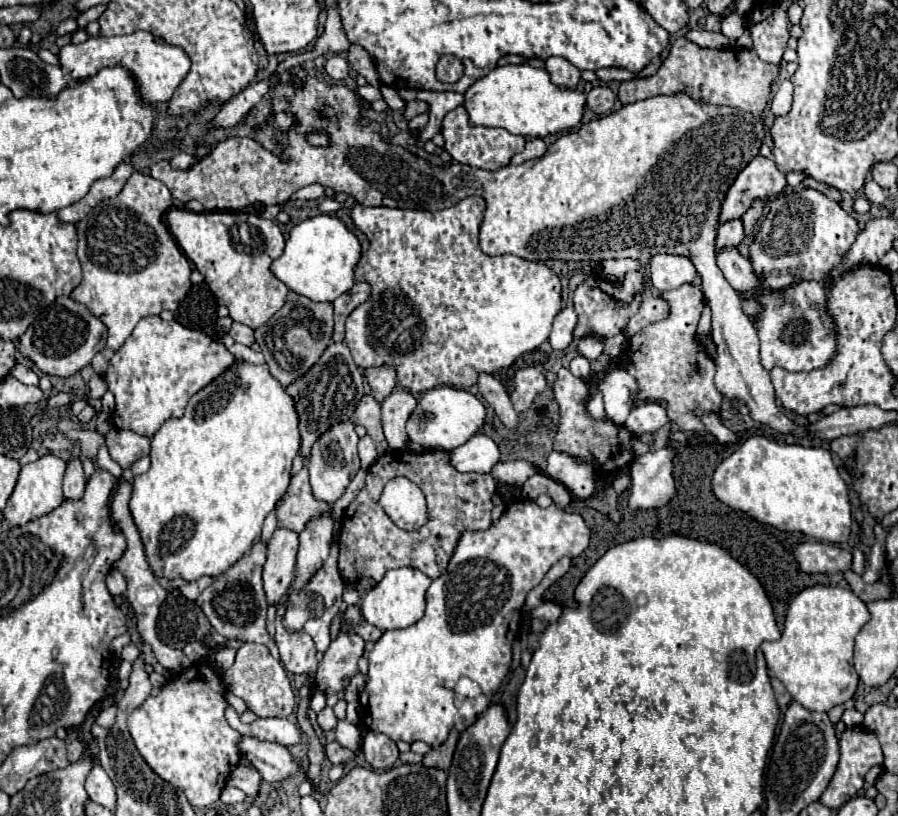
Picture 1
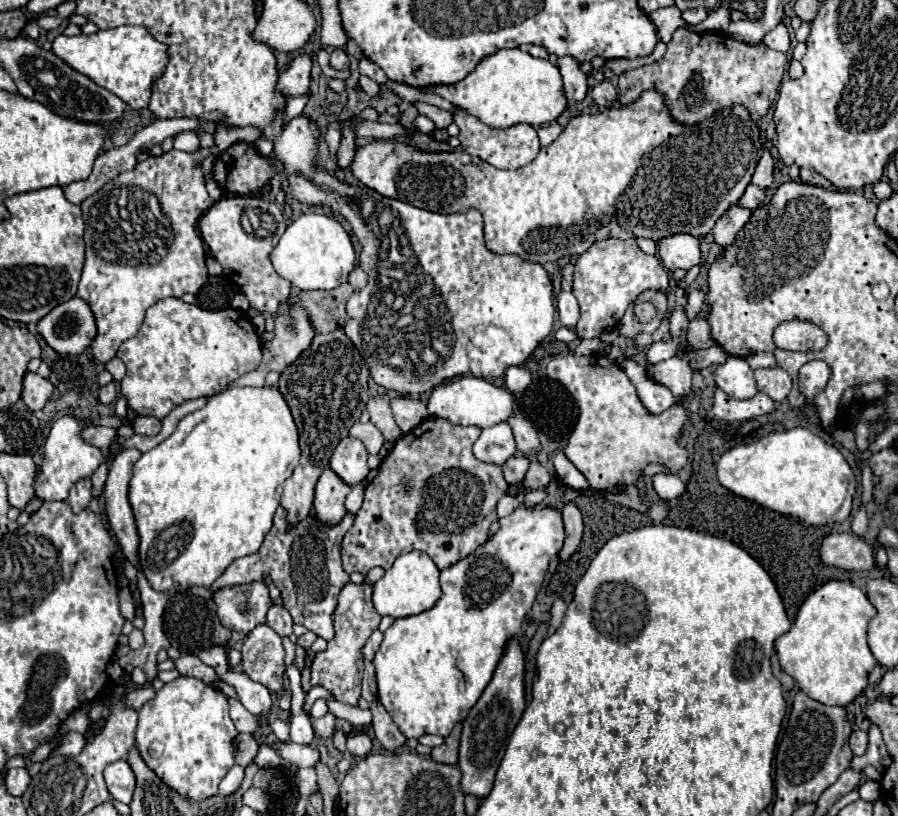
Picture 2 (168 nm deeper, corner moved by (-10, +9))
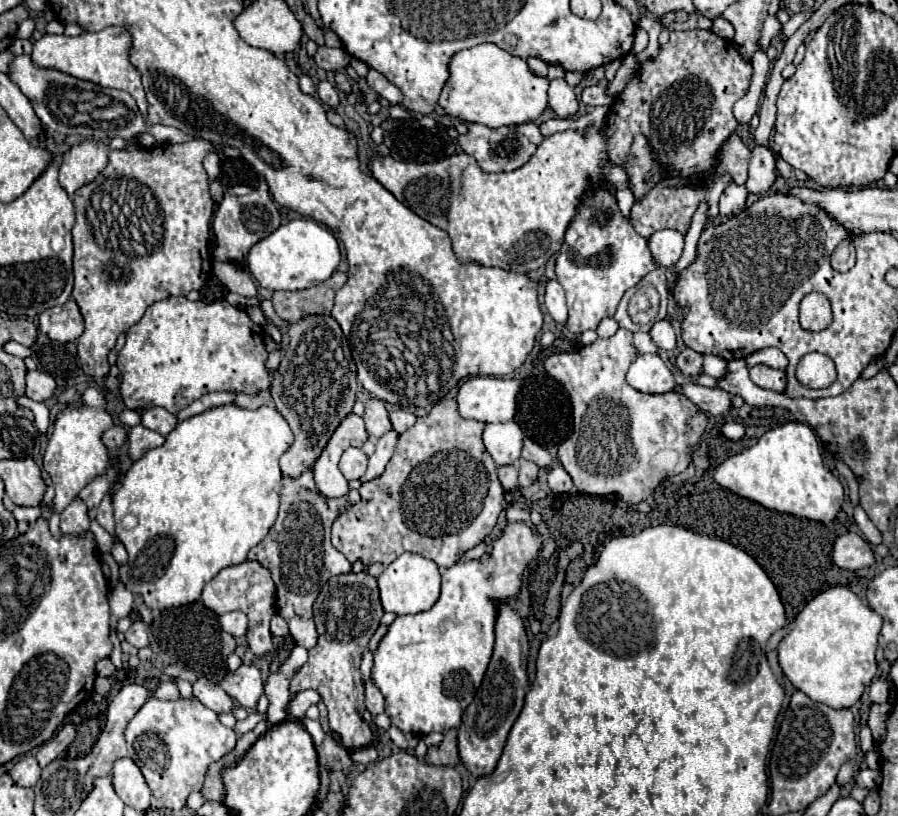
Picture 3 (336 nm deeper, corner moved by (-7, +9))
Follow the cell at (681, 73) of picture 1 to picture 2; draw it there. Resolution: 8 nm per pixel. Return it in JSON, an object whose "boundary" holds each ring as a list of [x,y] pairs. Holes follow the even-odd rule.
{"boundary":[[[678,28],[668,42],[666,54],[646,66],[628,70],[618,82],[618,104],[628,106],[646,90],[656,90],[670,108],[672,120],[680,124],[700,124],[720,110],[742,104],[752,120],[766,116],[770,104],[778,96],[780,80],[786,72],[788,58],[764,44],[744,44],[728,34],[696,34]]]}

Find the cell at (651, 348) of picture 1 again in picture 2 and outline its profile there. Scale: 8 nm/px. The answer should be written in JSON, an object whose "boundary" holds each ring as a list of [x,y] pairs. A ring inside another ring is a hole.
{"boundary":[[[692,290],[692,292],[688,292],[688,306],[686,306],[686,314],[688,314],[688,318],[692,320],[692,318],[696,318],[696,314],[702,310],[702,306],[704,306],[704,292],[702,290]]]}

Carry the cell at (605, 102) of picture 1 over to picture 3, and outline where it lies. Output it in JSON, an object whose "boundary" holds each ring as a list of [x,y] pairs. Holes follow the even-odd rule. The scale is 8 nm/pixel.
{"boundary":[[[595,82],[595,84],[591,84],[591,86],[587,86],[587,88],[583,90],[581,100],[583,100],[587,106],[597,108],[597,106],[611,106],[615,98],[609,94],[607,84],[603,84],[603,82]]]}

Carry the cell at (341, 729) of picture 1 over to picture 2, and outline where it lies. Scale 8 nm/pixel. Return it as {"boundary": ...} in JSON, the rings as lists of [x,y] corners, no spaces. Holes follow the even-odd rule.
{"boundary":[[[352,734],[348,736],[348,752],[354,758],[364,758],[372,750],[372,740],[366,734]]]}

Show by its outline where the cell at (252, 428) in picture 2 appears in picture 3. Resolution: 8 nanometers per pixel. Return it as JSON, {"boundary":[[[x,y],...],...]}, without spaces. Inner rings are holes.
{"boundary":[[[233,402],[179,422],[161,448],[149,450],[125,472],[119,492],[113,496],[115,534],[129,554],[127,568],[119,570],[121,582],[131,592],[141,592],[149,608],[165,610],[195,602],[205,582],[223,568],[245,562],[247,552],[267,536],[277,518],[279,458],[291,444],[293,432],[273,406],[247,410]]]}

